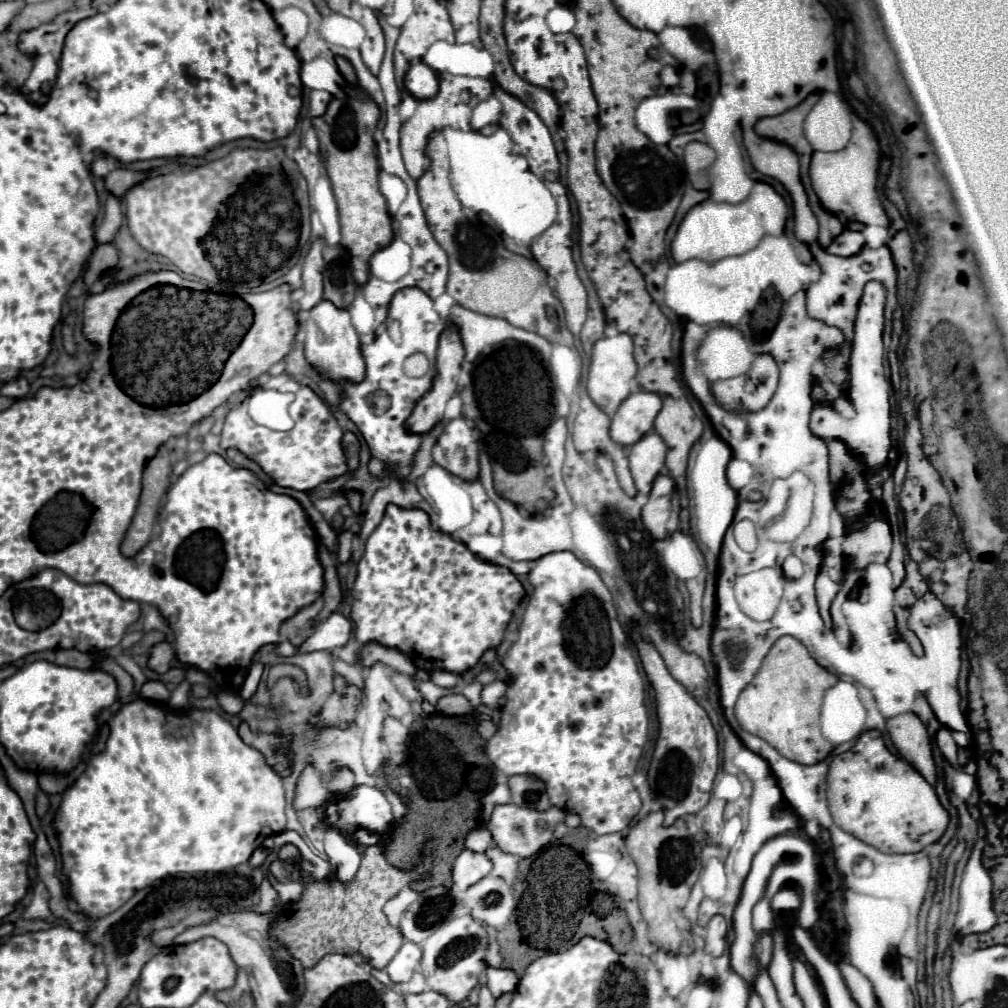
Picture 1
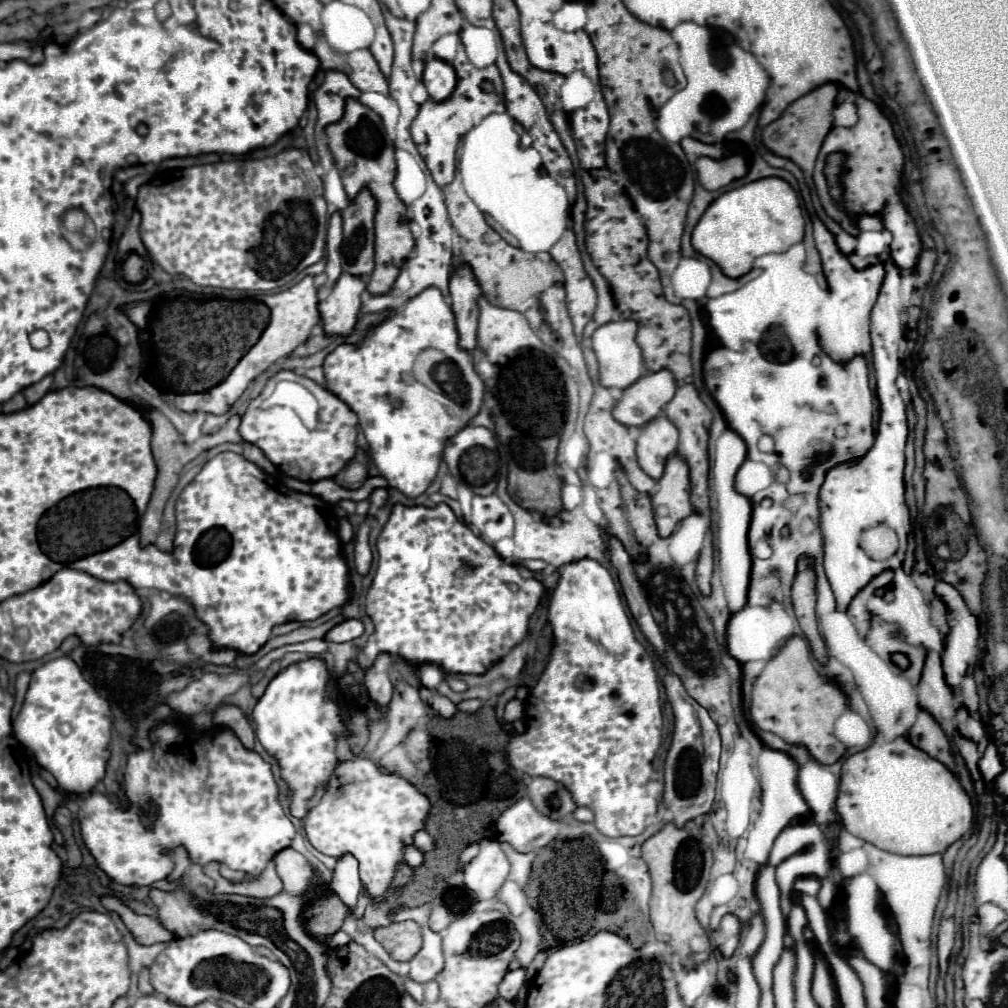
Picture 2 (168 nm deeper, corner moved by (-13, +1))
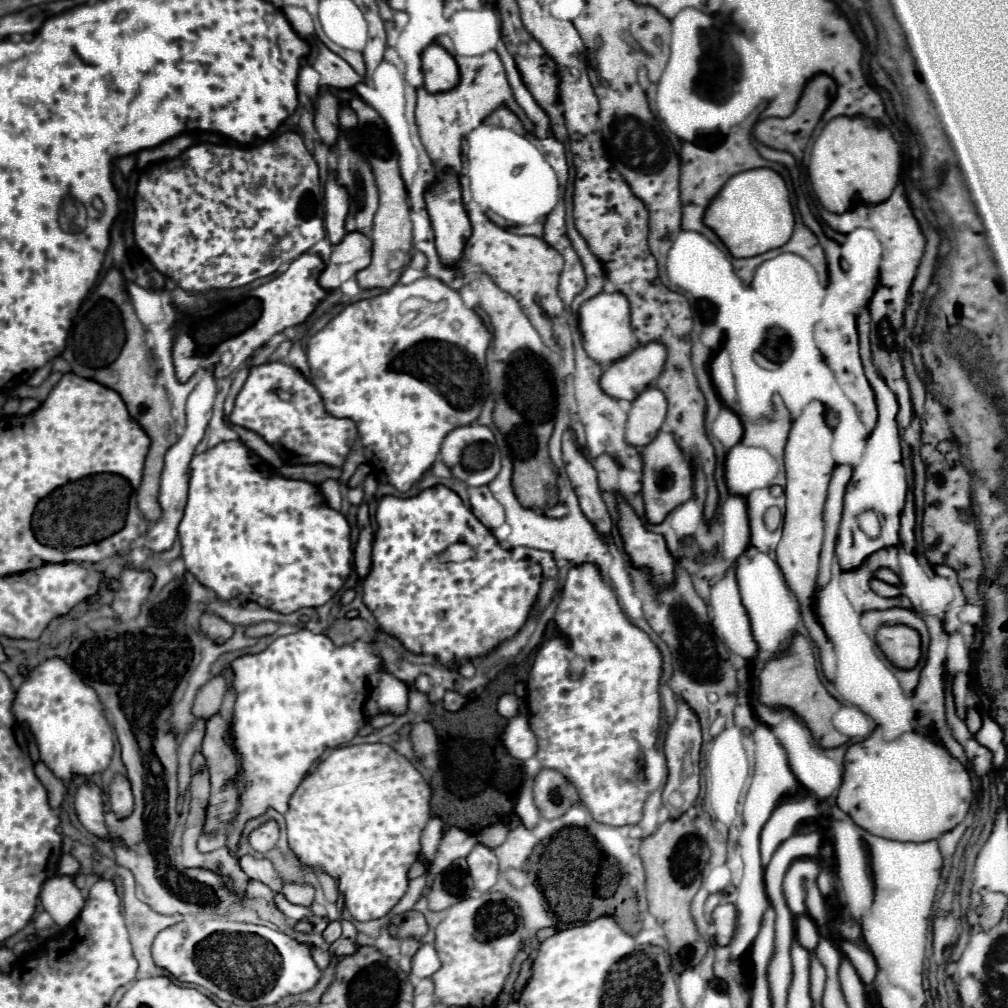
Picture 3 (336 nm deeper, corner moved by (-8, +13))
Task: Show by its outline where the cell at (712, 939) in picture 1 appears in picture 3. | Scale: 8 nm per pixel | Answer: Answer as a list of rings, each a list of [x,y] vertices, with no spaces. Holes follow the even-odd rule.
[[[720,904],[712,912],[714,926],[716,926],[716,944],[726,946],[734,934],[736,926],[736,908],[732,904]]]

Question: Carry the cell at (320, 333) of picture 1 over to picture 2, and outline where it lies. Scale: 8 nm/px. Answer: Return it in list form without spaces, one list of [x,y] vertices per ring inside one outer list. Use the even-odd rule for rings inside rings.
[[[343,272],[333,284],[329,296],[319,302],[323,328],[327,334],[349,334],[357,322],[361,310],[361,292],[367,282],[361,276]]]

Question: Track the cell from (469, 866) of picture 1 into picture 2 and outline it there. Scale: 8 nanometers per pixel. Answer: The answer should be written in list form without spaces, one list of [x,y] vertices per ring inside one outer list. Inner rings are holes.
[[[481,840],[479,844],[479,854],[465,866],[465,886],[477,894],[479,900],[489,900],[495,898],[503,882],[507,880],[509,874],[509,860],[501,850],[501,844],[497,840]]]

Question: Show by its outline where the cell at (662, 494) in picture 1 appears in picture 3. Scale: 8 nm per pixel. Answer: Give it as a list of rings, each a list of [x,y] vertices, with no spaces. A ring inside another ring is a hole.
[[[660,432],[648,446],[642,448],[644,474],[642,474],[642,496],[646,504],[646,518],[650,524],[660,524],[670,510],[692,498],[692,472],[670,432]]]

